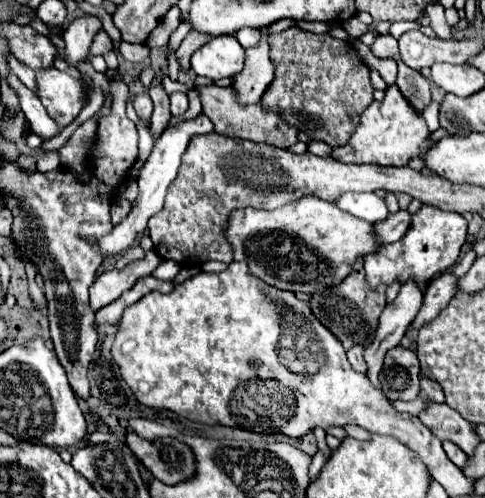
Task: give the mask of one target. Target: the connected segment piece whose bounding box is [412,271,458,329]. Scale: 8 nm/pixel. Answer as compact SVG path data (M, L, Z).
M446 271L440 277L432 279L424 293L424 305L412 325L416 329L420 329L424 323L432 321L450 303L450 299L456 295L456 291L458 291L458 277L452 271Z

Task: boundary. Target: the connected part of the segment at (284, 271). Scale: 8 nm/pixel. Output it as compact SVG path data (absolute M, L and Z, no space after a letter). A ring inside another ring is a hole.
M304 195L304 199L296 199L272 211L252 209L252 207L238 209L230 215L230 225L226 235L234 247L234 259L246 261L252 275L260 277L272 287L288 289L294 293L316 293L328 289L334 283L342 283L352 273L356 259L364 257L370 251L378 251L382 245L374 237L372 223L364 223L362 219L348 215L346 211L340 211L334 203L316 199L316 195Z

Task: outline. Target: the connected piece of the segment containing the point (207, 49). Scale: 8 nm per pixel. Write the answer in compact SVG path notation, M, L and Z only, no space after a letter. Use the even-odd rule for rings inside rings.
M234 35L212 37L192 55L190 65L196 75L208 77L212 81L232 77L244 65L244 49Z

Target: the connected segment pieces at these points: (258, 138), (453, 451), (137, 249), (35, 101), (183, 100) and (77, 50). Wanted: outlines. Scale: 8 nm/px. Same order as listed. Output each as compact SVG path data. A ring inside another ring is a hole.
M208 85L200 87L200 99L202 99L202 113L214 123L214 131L220 135L236 137L236 139L248 139L254 143L266 143L274 145L280 149L288 149L298 143L298 129L284 123L276 111L270 107L264 107L262 101L252 103L252 105L240 105L236 101L236 89L234 87L218 87L218 85Z
M444 443L444 451L446 451L446 455L448 455L448 459L454 463L454 465L458 465L460 469L464 469L466 467L466 463L468 463L468 457L464 455L464 451L460 451L454 443Z
M135 244L132 247L130 247L127 250L126 254L117 261L115 268L123 269L131 261L144 258L144 255L145 255L144 250L138 244Z
M14 73L8 75L8 83L16 89L16 93L18 93L18 97L20 97L20 107L22 107L22 111L26 113L28 123L33 132L43 141L58 135L60 133L60 127L58 127L58 123L52 121L50 115L44 111L40 99L38 99L32 91L28 91Z
M172 93L170 103L172 103L172 117L180 117L180 115L184 115L188 111L186 93Z
M92 15L90 17L74 19L70 23L70 27L62 35L64 37L64 43L66 43L64 61L70 67L76 67L80 61L84 61L88 57L92 39L94 39L94 35L98 33L100 27L102 27L100 19L98 17L92 17Z

